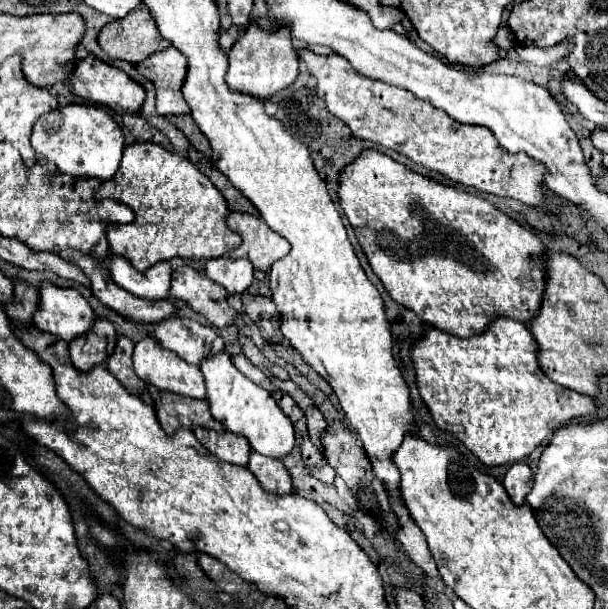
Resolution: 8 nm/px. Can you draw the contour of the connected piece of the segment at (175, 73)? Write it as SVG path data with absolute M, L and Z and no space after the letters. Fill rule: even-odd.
M171 46L163 52L151 54L145 62L137 64L135 68L155 84L159 114L189 114L189 104L181 94L187 62L177 48Z

